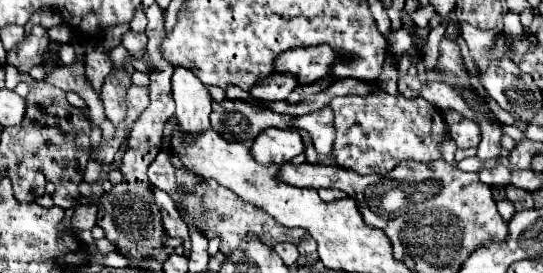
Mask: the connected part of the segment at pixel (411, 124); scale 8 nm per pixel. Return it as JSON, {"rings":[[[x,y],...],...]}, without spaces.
{"rings":[[[374,93],[368,97],[346,95],[334,97],[330,107],[336,117],[334,159],[344,169],[352,169],[360,175],[384,175],[402,161],[438,161],[440,145],[446,139],[453,139],[460,149],[478,147],[480,141],[480,131],[472,121],[462,119],[458,125],[448,127],[440,111],[422,97],[408,99],[404,95],[388,93]]]}

